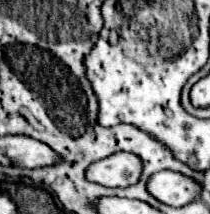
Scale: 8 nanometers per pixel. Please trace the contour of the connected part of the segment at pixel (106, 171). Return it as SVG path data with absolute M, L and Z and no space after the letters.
M115 153L85 169L85 179L105 187L127 187L139 181L141 161L133 153Z

